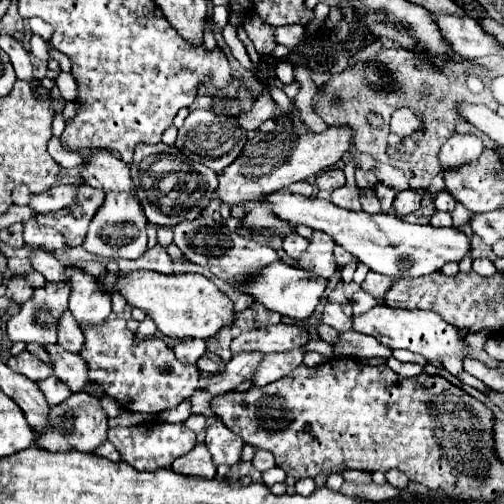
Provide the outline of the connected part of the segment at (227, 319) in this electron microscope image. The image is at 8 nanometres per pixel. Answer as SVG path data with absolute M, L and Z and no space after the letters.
M139 269L127 275L105 273L99 277L99 281L109 293L119 291L129 305L141 309L155 321L163 335L173 339L209 339L215 337L221 327L233 321L233 301L203 275L163 275L157 271Z

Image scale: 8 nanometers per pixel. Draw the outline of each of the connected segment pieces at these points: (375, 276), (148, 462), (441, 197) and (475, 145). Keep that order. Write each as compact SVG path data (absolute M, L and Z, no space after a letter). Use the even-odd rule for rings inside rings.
M369 271L361 287L363 287L363 291L367 291L369 295L373 295L379 303L385 303L387 289L389 289L395 281L397 281L397 277L385 277L385 275L379 275L379 273Z
M143 423L135 427L115 427L109 429L109 441L117 447L123 461L139 471L155 471L161 467L171 467L171 463L195 447L195 433L187 427L175 427L169 423Z
M441 191L441 193L437 193L437 197L435 197L435 207L439 209L439 211L453 211L455 209L455 205L457 205L457 201L453 201L453 197L447 193L447 191Z
M455 133L439 151L441 167L459 169L463 165L477 163L477 157L483 153L483 143L473 135L459 135Z

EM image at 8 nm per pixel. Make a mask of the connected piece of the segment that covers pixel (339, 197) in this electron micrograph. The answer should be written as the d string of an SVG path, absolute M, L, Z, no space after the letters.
M349 162L343 169L346 175L346 183L343 187L335 189L331 195L331 201L343 209L349 211L361 211L360 192L361 189L355 185L355 163Z

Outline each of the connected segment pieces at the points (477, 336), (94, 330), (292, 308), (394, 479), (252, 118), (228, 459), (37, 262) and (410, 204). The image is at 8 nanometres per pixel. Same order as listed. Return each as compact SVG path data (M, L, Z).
M485 329L485 331L477 331L477 333L467 333L465 341L467 341L467 352L471 353L474 359L481 361L489 368L495 369L499 365L499 361L490 357L484 351L485 341L493 335L495 335L495 331L491 333L489 329Z
M113 317L105 321L105 325L81 325L81 329L85 333L85 345L79 355L85 357L89 365L91 381L101 383L105 393L121 401L125 409L139 413L161 413L173 409L183 399L191 397L195 389L207 389L215 395L233 391L245 379L253 377L261 359L265 357L261 351L237 353L221 373L215 373L209 381L203 381L195 365L181 363L163 339L145 339L137 345L133 341L133 331L127 329L125 319L121 317Z
M277 261L273 265L267 265L261 271L261 277L257 277L257 281L249 281L249 285L245 285L245 293L251 295L255 301L263 303L271 311L277 311L293 319L307 319L317 307L317 303L321 301L325 287L327 287L327 281L315 275L313 271L305 271L299 267L285 265L283 261Z
M391 469L385 477L387 477L387 481L389 481L391 485L395 485L395 487L399 487L399 489L405 489L405 487L407 487L407 483L409 483L409 479L405 477L405 473L395 471L395 469Z
M265 87L265 91L263 91L261 97L257 99L257 105L253 107L253 113L249 113L249 117L241 117L241 115L239 115L239 121L241 121L241 125L243 125L247 131L259 129L265 121L277 117L277 115L275 115L277 103L275 103L275 99L271 97L269 89L271 89L271 87Z
M215 421L211 427L207 427L205 443L215 465L235 465L241 461L241 451L245 443L221 421Z
M35 249L35 253L31 256L31 264L47 281L59 281L61 279L63 265L55 259L52 252Z
M407 189L407 191L397 193L395 203L393 203L393 209L399 217L409 215L409 213L417 211L419 207L421 207L421 193L417 189Z

